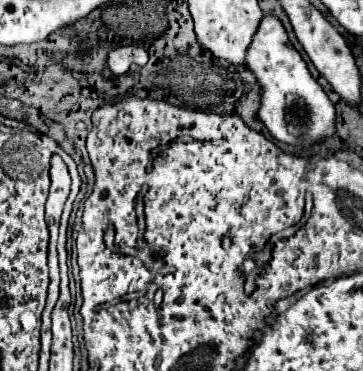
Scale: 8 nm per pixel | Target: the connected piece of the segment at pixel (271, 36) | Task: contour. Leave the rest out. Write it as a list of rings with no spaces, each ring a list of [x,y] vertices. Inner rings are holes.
[[[261,18],[261,24],[253,36],[253,44],[249,44],[245,62],[261,84],[259,118],[269,128],[275,140],[305,148],[311,142],[335,134],[335,106],[327,98],[325,90],[317,84],[317,80],[309,74],[305,60],[289,42],[279,18]]]

